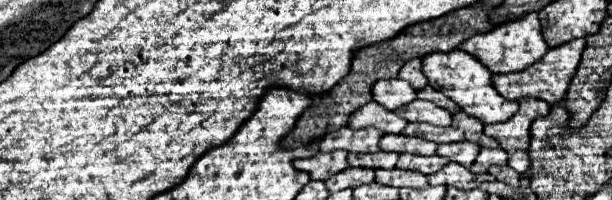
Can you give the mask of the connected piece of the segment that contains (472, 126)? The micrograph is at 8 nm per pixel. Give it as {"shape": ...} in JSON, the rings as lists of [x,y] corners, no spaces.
{"shape":[[[455,113],[453,115],[453,123],[451,127],[457,127],[465,133],[465,139],[471,141],[471,143],[477,143],[479,147],[497,147],[499,143],[495,143],[495,139],[483,135],[483,123],[479,123],[477,119],[471,119],[469,115],[463,115],[463,113]]]}

